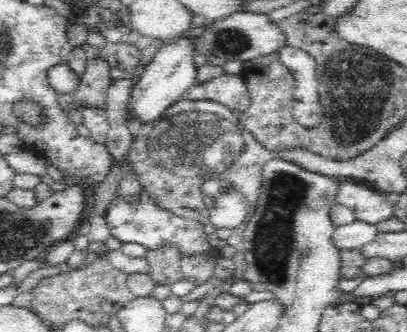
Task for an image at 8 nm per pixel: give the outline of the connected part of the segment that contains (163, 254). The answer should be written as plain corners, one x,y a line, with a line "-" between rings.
164,245
157,249
148,249
148,270
146,273
154,281
156,288
160,285
171,286
172,283
183,279
178,247

